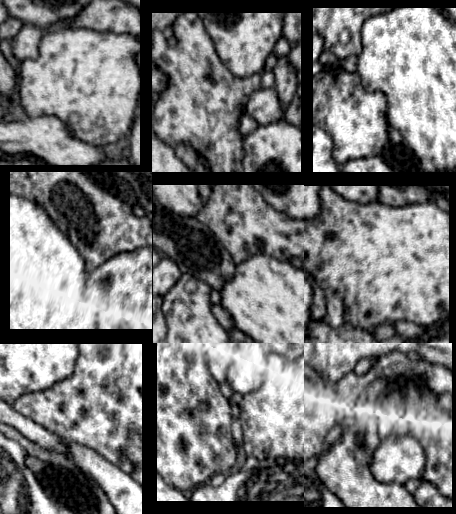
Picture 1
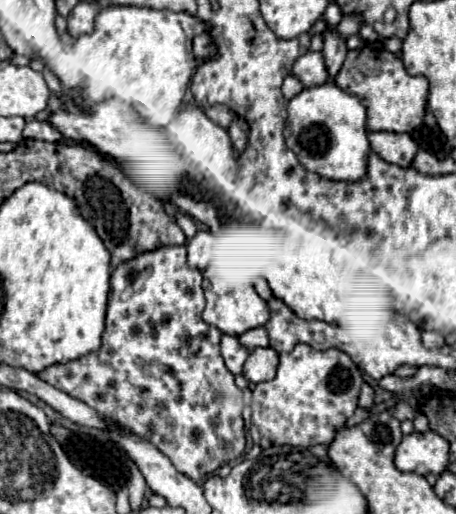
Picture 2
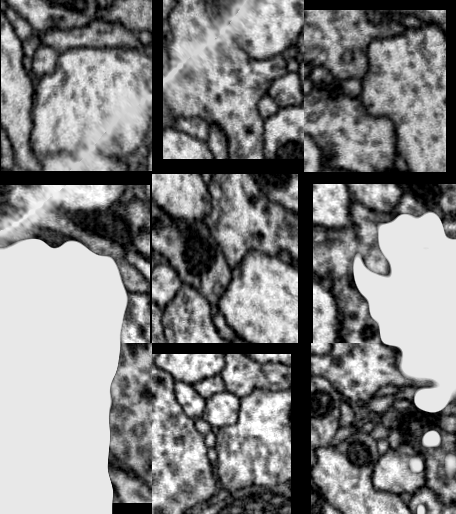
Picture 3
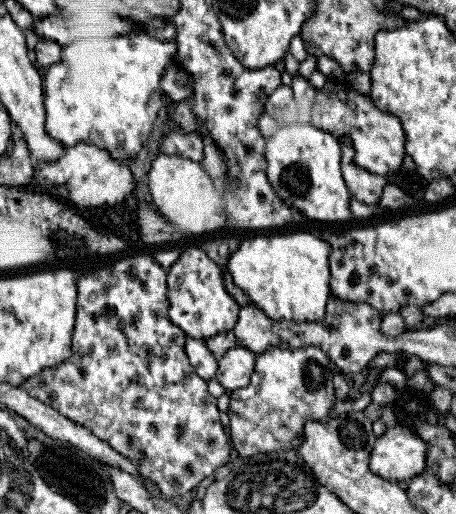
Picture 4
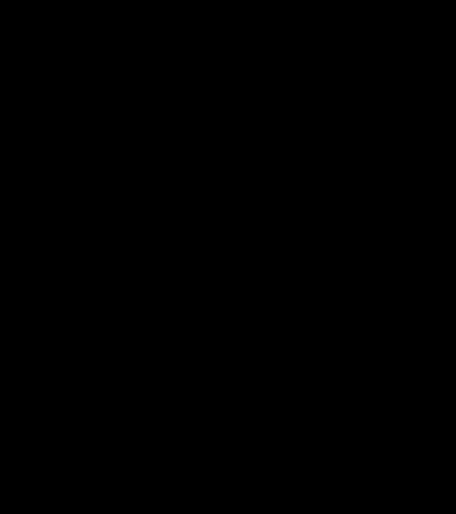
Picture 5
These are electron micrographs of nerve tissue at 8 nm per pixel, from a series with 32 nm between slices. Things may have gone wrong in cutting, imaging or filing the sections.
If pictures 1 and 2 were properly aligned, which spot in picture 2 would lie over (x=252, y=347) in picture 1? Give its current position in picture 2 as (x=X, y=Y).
(x=280, y=335)

